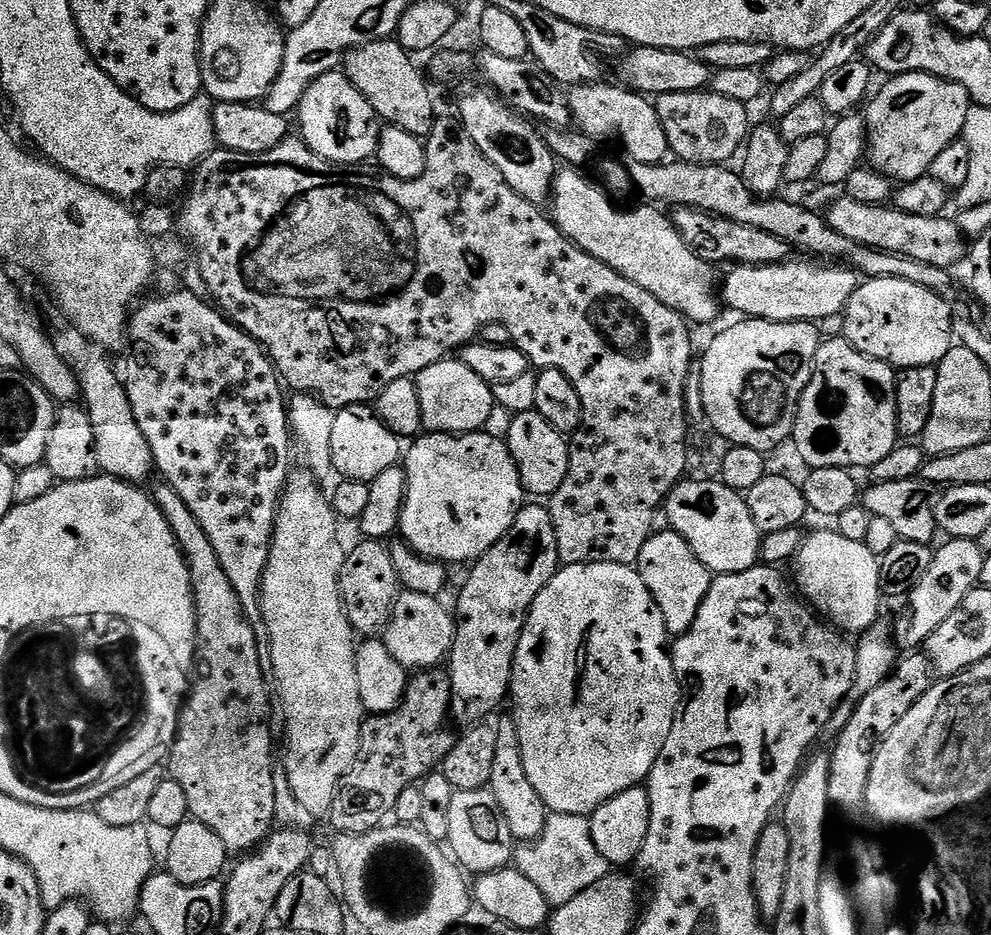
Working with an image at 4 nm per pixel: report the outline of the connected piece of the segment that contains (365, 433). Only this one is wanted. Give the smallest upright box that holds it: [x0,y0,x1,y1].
[330,404,402,482]

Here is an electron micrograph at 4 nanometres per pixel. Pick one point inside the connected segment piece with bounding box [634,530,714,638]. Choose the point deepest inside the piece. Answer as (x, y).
(677, 579)

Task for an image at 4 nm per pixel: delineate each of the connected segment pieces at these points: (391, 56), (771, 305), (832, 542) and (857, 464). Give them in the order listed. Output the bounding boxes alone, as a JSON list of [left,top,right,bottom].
[[342,38,438,138],[722,258,862,322],[795,530,882,634],[791,338,901,470]]

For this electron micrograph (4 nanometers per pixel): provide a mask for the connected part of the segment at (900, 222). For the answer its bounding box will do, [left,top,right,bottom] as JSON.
[826,198,966,269]

